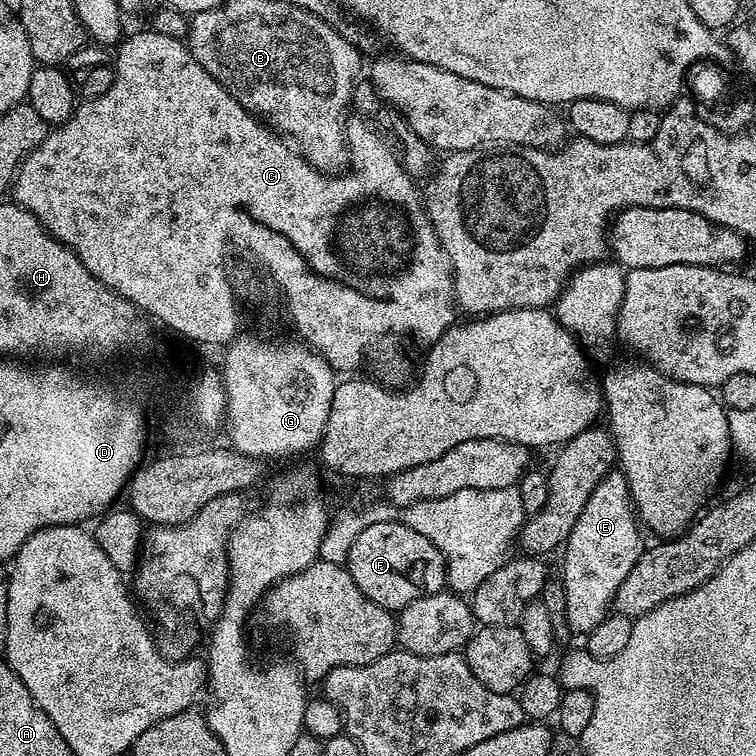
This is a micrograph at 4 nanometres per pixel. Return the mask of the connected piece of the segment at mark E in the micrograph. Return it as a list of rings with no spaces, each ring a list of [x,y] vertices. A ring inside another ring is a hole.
[[[619,470],[607,472],[594,486],[590,502],[578,514],[574,530],[570,530],[567,540],[562,545],[564,552],[564,598],[566,610],[564,616],[573,633],[586,634],[598,626],[609,615],[616,599],[618,586],[626,580],[626,574],[640,557],[641,525],[638,523],[632,495],[628,493],[628,479]]]

